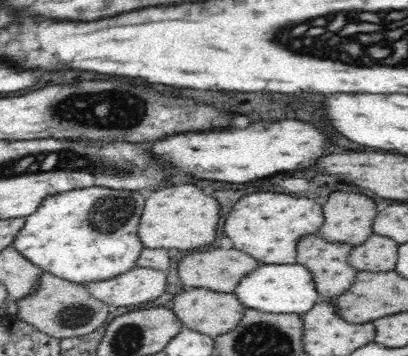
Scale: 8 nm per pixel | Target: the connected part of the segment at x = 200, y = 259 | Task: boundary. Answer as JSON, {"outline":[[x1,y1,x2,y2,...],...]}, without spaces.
{"outline":[[212,249,212,251,197,252,186,255,178,262,178,277,185,287,203,288,218,293,232,293,244,275,252,273,260,261,238,249]]}

